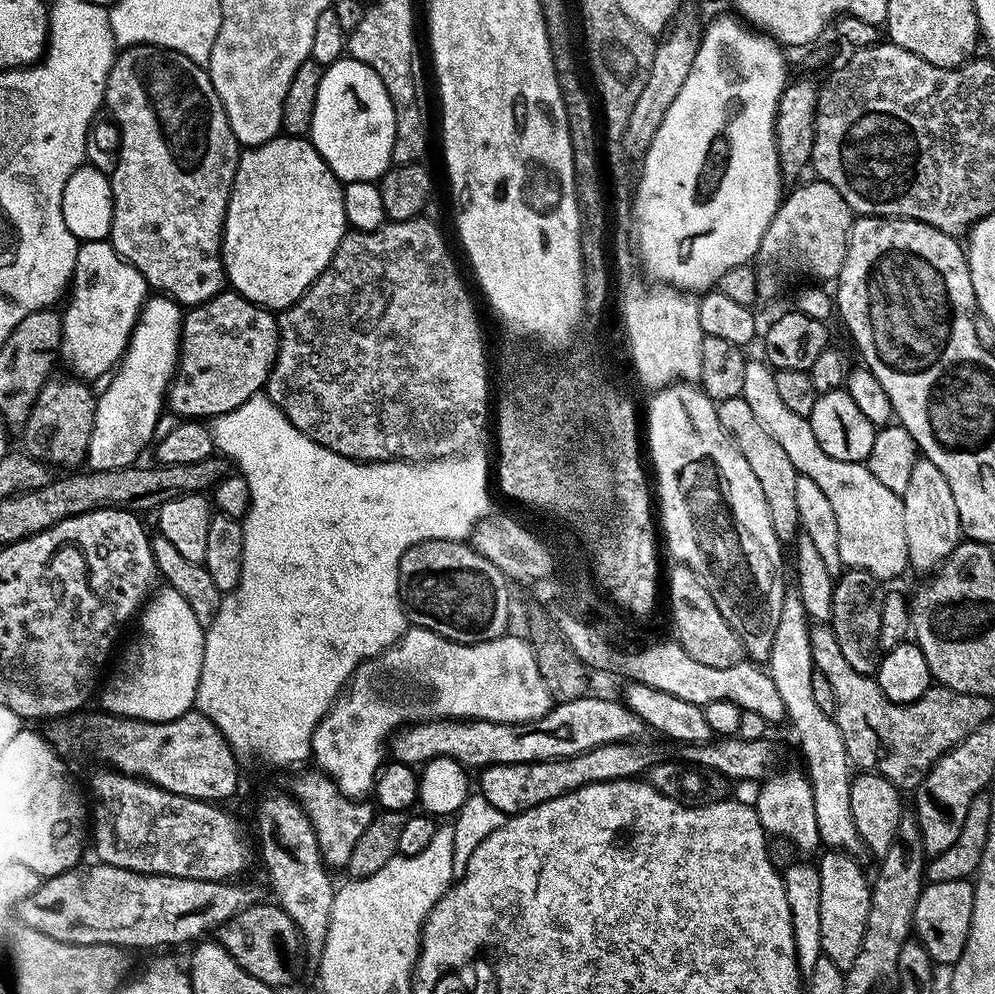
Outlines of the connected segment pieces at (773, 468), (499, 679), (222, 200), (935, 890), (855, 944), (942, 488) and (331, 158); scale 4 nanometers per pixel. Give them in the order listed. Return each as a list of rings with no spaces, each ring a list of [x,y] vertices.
[[[743,395],[717,403],[716,413],[718,422],[722,422],[722,426],[728,431],[728,437],[740,447],[742,458],[746,458],[746,462],[750,462],[750,470],[754,470],[754,475],[762,485],[762,494],[766,494],[766,506],[770,506],[770,518],[774,522],[774,530],[778,534],[778,538],[782,542],[795,541],[801,531],[798,502],[794,499],[794,486],[798,473],[793,463],[790,462],[789,455],[770,436],[766,427],[758,422],[757,415],[750,410]]]
[[[412,626],[404,633],[404,637],[401,638],[399,644],[393,644],[391,648],[387,648],[385,652],[379,652],[371,660],[365,660],[357,668],[356,673],[348,681],[344,691],[336,699],[336,703],[332,705],[331,710],[325,714],[322,722],[318,722],[318,726],[312,735],[311,759],[316,760],[315,767],[319,771],[325,772],[340,787],[342,794],[353,798],[364,798],[367,797],[367,792],[369,795],[373,791],[376,783],[376,773],[380,771],[385,763],[386,745],[399,729],[409,724],[421,724],[427,720],[463,720],[465,718],[470,720],[493,720],[494,722],[506,722],[507,724],[527,724],[529,720],[537,720],[545,716],[548,709],[553,707],[553,704],[553,698],[547,690],[542,674],[539,672],[535,650],[527,639],[521,638],[519,640],[516,636],[502,634],[496,640],[484,640],[481,644],[459,644],[453,640],[448,640],[444,636],[439,636],[437,632],[431,632],[428,628]]]
[[[130,44],[117,51],[112,68],[104,80],[104,104],[109,108],[111,119],[120,131],[120,152],[116,156],[110,179],[112,181],[112,231],[110,242],[114,250],[130,266],[142,274],[149,289],[163,294],[181,306],[195,306],[214,298],[226,288],[226,261],[222,255],[224,239],[224,219],[228,213],[228,199],[232,193],[232,183],[236,177],[236,167],[240,161],[242,145],[234,138],[226,110],[214,90],[214,82],[208,76],[207,67],[195,64],[186,54],[178,54],[169,48],[160,48],[156,44]]]
[[[971,879],[958,882],[925,883],[918,902],[914,906],[912,931],[915,939],[930,954],[933,965],[948,964],[955,966],[962,958],[962,950],[968,945],[970,922],[974,918],[974,894],[976,893]]]
[[[828,850],[818,861],[819,877],[819,925],[821,926],[821,950],[823,959],[834,962],[834,966],[847,969],[854,966],[854,958],[858,958],[858,950],[862,950],[862,938],[866,934],[866,918],[870,918],[870,898],[872,889],[869,877],[864,877],[855,855]]]
[[[919,457],[910,474],[908,486],[901,497],[900,521],[906,530],[908,558],[911,567],[931,573],[946,561],[962,541],[958,506],[945,475],[928,459]]]
[[[351,58],[327,65],[314,102],[310,139],[332,173],[345,185],[379,181],[393,167],[395,137],[396,111],[382,78]]]

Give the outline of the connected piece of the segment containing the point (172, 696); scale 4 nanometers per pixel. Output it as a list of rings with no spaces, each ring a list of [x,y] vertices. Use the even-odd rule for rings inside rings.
[[[164,586],[158,592],[147,601],[138,616],[141,656],[136,664],[124,664],[116,672],[116,680],[124,684],[124,696],[128,700],[106,697],[105,713],[129,716],[132,720],[173,720],[193,711],[197,703],[196,691],[204,662],[205,625],[200,625],[191,602],[187,600],[189,597],[176,586]],[[139,688],[144,688],[148,700],[132,700]]]

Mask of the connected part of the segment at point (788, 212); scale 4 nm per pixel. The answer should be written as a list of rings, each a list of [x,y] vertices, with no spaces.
[[[812,178],[809,184],[800,184],[792,193],[781,199],[770,226],[766,226],[766,234],[762,234],[760,248],[754,257],[754,273],[756,275],[756,295],[761,301],[772,300],[788,284],[788,276],[809,276],[809,281],[835,281],[836,275],[842,270],[842,262],[846,258],[848,231],[852,228],[854,216],[848,203],[841,198],[838,190],[826,181]]]

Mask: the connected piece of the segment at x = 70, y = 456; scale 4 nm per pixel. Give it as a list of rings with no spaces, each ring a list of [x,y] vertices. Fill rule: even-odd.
[[[50,378],[42,386],[34,406],[30,410],[30,418],[25,424],[23,447],[37,460],[49,465],[61,464],[64,470],[72,470],[75,464],[83,465],[88,454],[92,431],[96,428],[97,393],[91,392],[89,385],[79,378],[72,380],[56,380]]]

